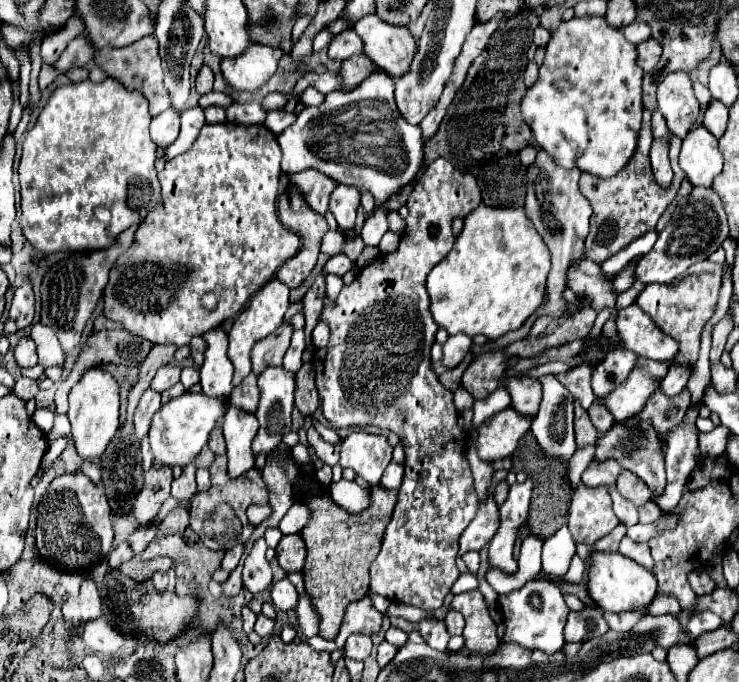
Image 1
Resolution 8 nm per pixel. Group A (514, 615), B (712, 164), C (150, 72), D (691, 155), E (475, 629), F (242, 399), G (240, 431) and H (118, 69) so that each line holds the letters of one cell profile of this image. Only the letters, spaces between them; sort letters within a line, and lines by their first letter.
A
B D
C H
E
F
G

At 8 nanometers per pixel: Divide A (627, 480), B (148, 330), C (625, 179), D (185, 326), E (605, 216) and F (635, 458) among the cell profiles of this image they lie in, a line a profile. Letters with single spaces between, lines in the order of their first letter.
A
B D
C E
F

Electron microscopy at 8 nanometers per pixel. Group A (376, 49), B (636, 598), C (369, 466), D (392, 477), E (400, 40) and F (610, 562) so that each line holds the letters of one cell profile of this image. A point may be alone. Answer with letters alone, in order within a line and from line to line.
A E
B F
C
D

